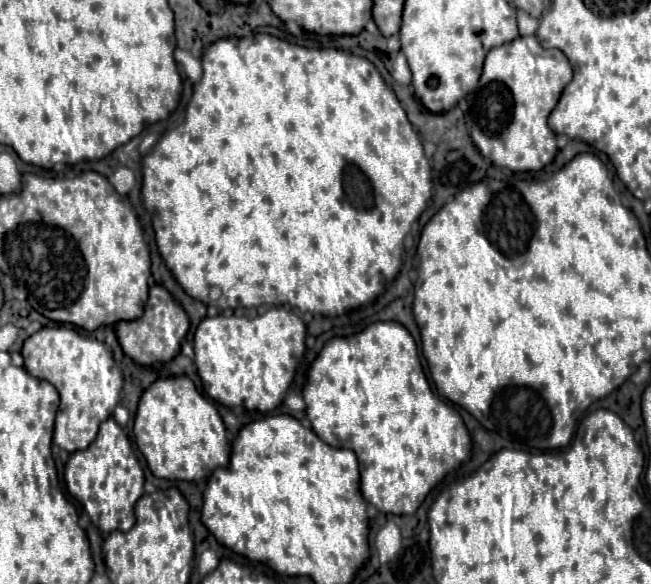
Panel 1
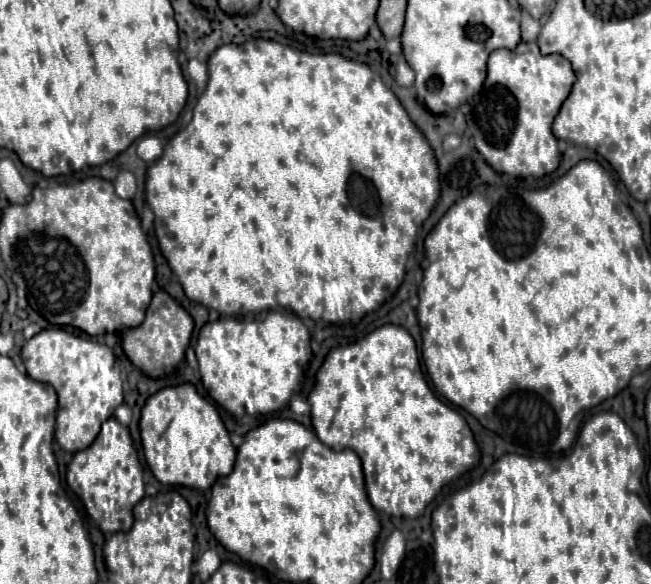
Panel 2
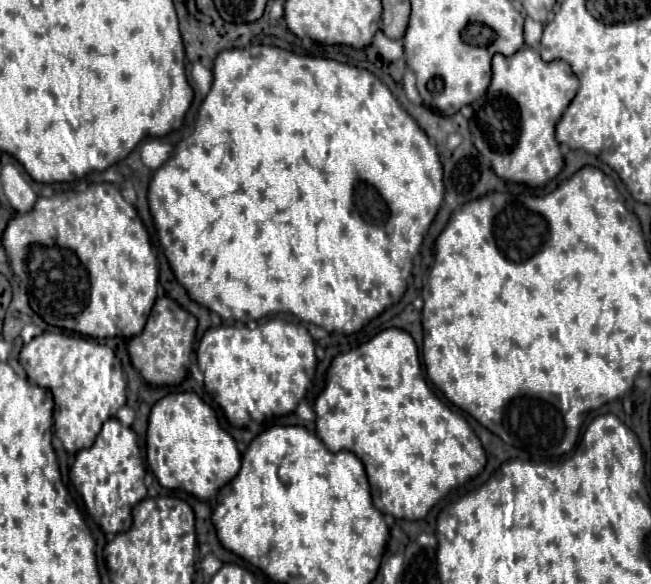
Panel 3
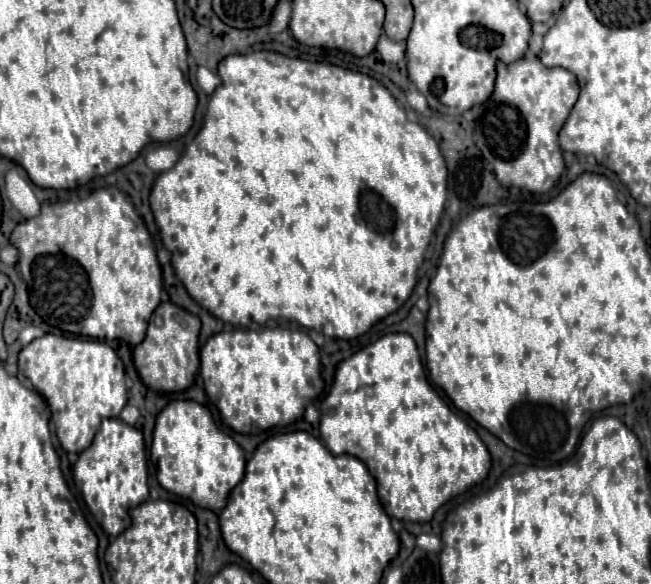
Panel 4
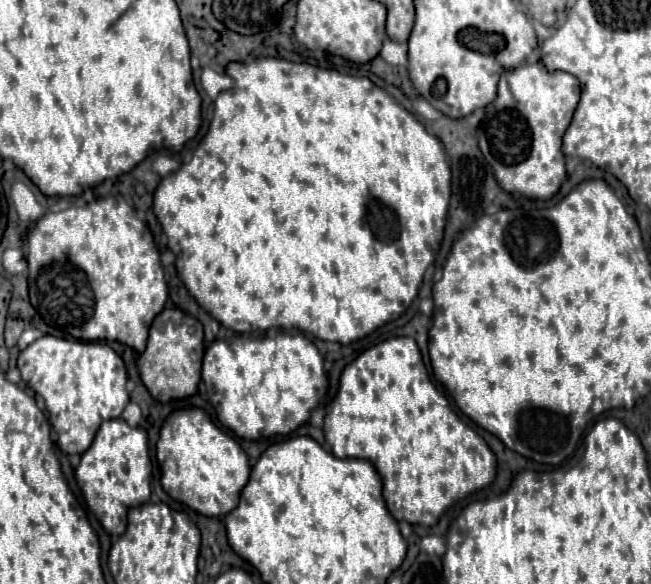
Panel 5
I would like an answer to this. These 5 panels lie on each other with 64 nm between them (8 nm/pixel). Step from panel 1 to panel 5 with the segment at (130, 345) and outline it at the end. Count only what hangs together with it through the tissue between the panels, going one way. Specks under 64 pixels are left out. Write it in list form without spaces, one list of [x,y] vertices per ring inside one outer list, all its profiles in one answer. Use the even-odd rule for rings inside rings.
[[[164,308],[150,326],[146,350],[138,356],[138,372],[148,392],[160,400],[180,400],[196,394],[200,382],[200,364],[204,356],[202,324],[180,308]]]

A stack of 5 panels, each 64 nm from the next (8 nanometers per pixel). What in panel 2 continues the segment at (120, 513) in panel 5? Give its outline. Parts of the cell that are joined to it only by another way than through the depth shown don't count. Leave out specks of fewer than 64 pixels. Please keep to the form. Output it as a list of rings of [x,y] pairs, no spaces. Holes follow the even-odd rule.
[[[108,418],[90,448],[74,454],[66,472],[66,482],[70,490],[84,502],[86,512],[104,534],[128,532],[134,522],[132,508],[138,500],[144,498],[142,466],[138,462],[128,428],[122,426],[116,418]]]

